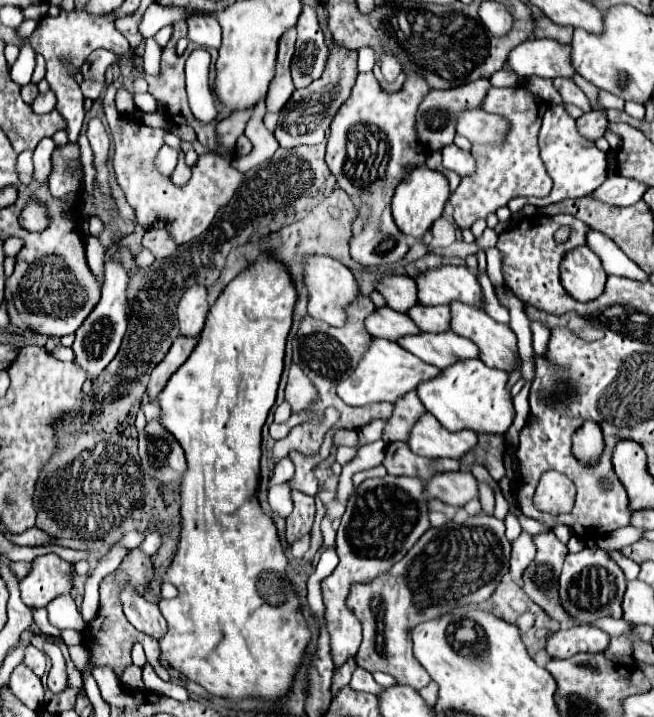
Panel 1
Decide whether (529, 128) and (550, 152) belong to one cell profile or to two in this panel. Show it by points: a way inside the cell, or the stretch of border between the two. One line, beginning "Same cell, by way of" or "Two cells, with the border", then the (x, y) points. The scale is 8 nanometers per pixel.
Two cells, with the border (507, 206), (509, 200), (517, 196), (545, 197), (551, 193), (553, 181), (545, 170), (538, 145), (538, 135), (542, 126), (542, 115), (545, 108)

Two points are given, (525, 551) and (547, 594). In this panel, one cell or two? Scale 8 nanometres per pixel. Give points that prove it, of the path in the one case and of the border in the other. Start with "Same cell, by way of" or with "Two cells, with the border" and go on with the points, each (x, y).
Two cells, with the border (521, 584), (525, 570), (533, 563), (536, 556), (536, 548), (532, 535)

